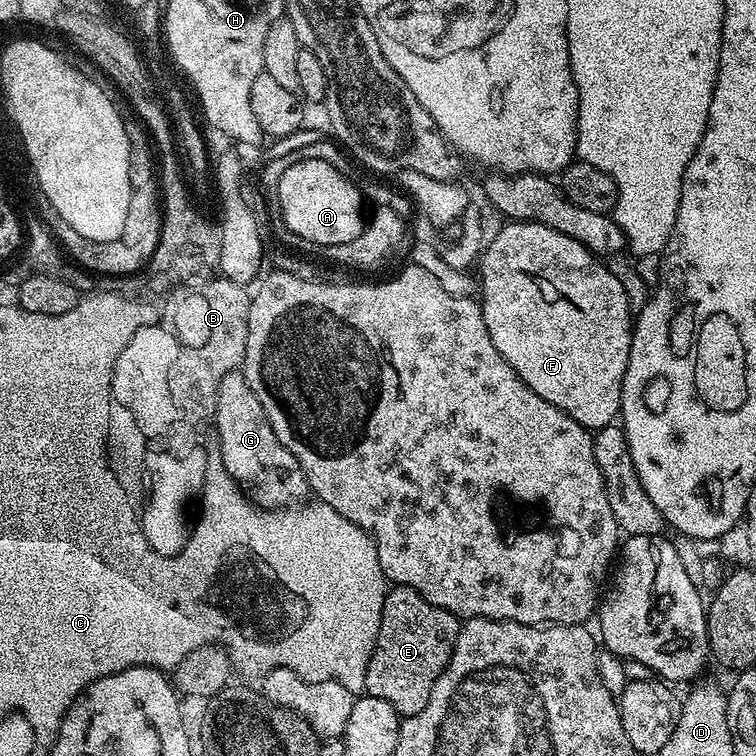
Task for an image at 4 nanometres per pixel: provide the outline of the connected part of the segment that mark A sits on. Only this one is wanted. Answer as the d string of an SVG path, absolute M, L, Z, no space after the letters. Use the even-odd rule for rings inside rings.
M312 160L295 163L278 182L282 217L293 237L306 243L341 244L358 238L366 223L365 201L361 189L349 177L335 169L330 162Z

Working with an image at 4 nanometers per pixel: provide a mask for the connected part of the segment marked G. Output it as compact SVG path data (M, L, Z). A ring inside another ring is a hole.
M243 371L230 372L222 378L218 386L215 416L225 473L240 485L248 500L259 508L282 509L299 505L307 497L304 495L309 495L308 479L300 469L298 458L294 458L294 454L290 454L290 450L278 442L278 434L274 434L274 426L270 426L270 418L266 418L266 410L262 410L262 402L258 402L254 390L250 390L250 382L246 382Z

